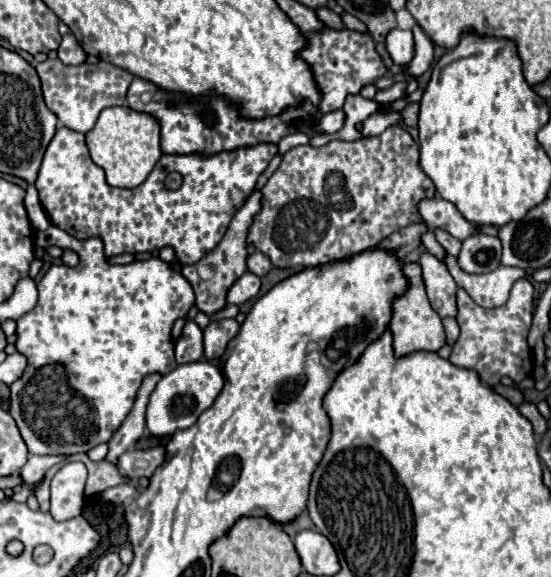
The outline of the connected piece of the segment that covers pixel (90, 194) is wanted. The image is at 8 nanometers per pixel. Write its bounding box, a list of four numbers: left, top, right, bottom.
[34,127,278,265]

